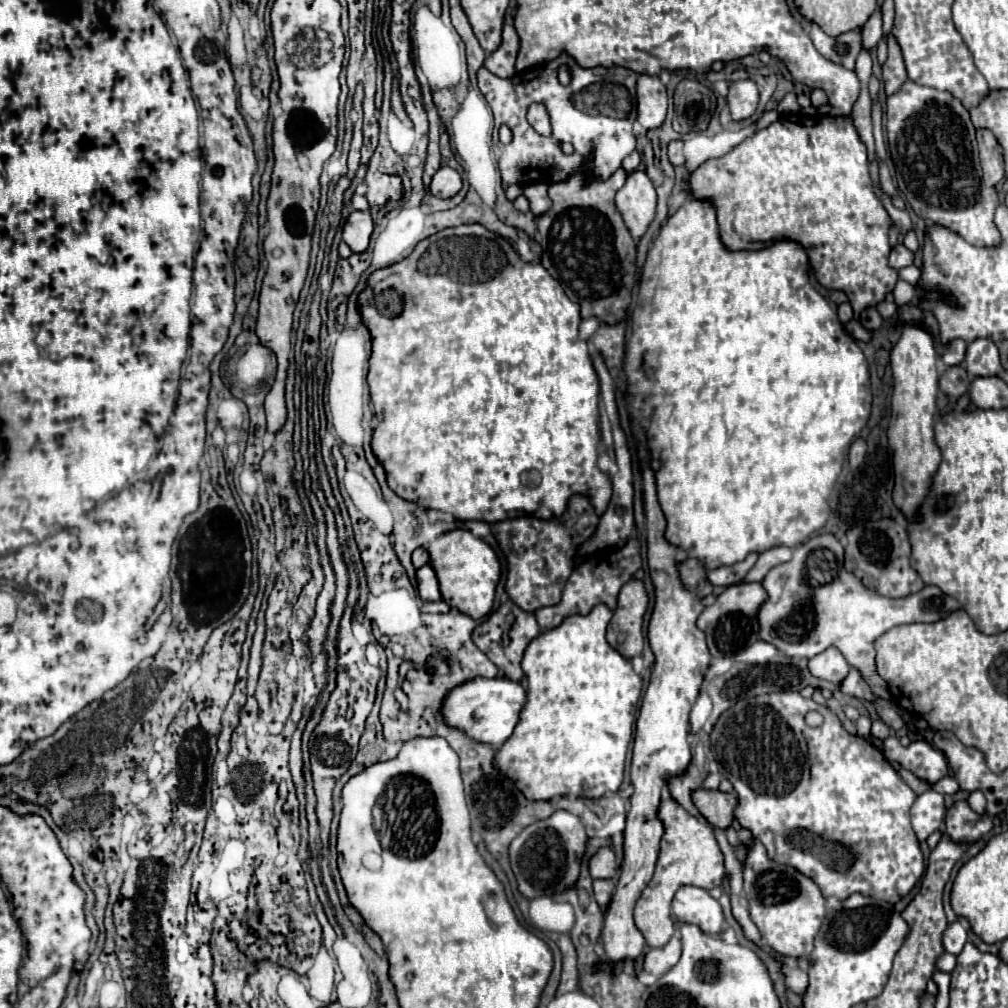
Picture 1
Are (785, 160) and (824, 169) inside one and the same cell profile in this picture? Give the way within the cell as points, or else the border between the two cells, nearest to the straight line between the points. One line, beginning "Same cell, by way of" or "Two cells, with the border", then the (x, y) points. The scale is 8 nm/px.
Same cell, by way of (802, 169)

